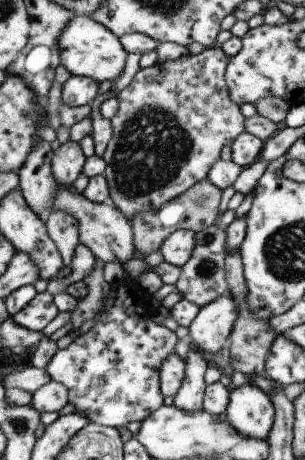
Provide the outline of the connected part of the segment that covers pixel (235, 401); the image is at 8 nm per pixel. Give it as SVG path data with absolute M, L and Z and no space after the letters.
M257 383L232 387L223 414L233 429L243 437L264 441L274 421L273 405L268 393Z

